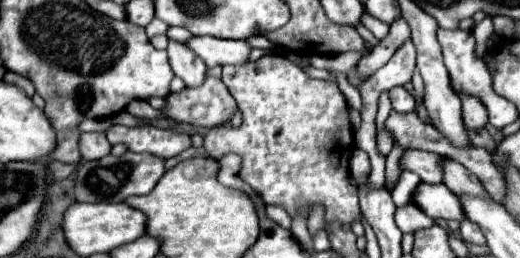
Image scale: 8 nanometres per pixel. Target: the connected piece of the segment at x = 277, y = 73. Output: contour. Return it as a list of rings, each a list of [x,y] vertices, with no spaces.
[[[268,55],[246,65],[222,67],[222,81],[232,93],[242,113],[242,127],[214,127],[204,137],[204,151],[212,159],[220,159],[224,153],[238,153],[242,159],[240,177],[264,199],[268,205],[282,205],[292,217],[302,205],[314,207],[322,203],[326,207],[326,221],[340,221],[350,225],[352,219],[360,219],[358,189],[348,183],[348,159],[354,151],[354,131],[348,121],[346,97],[336,83],[310,79],[298,65],[282,55]]]

